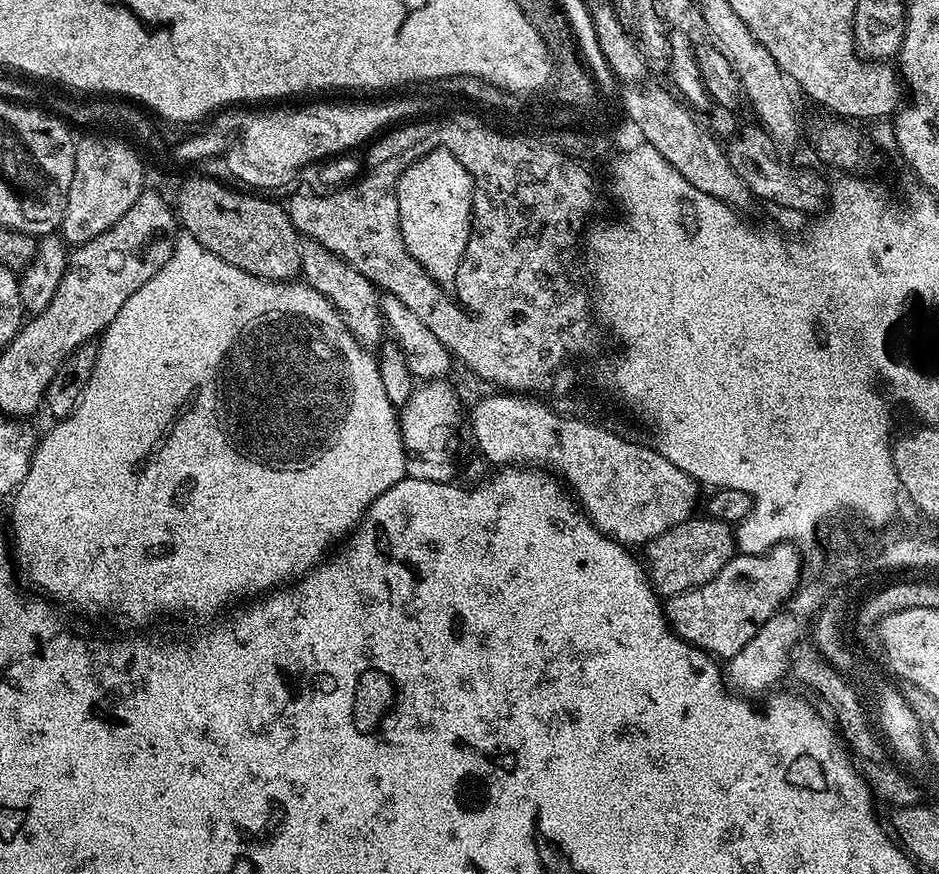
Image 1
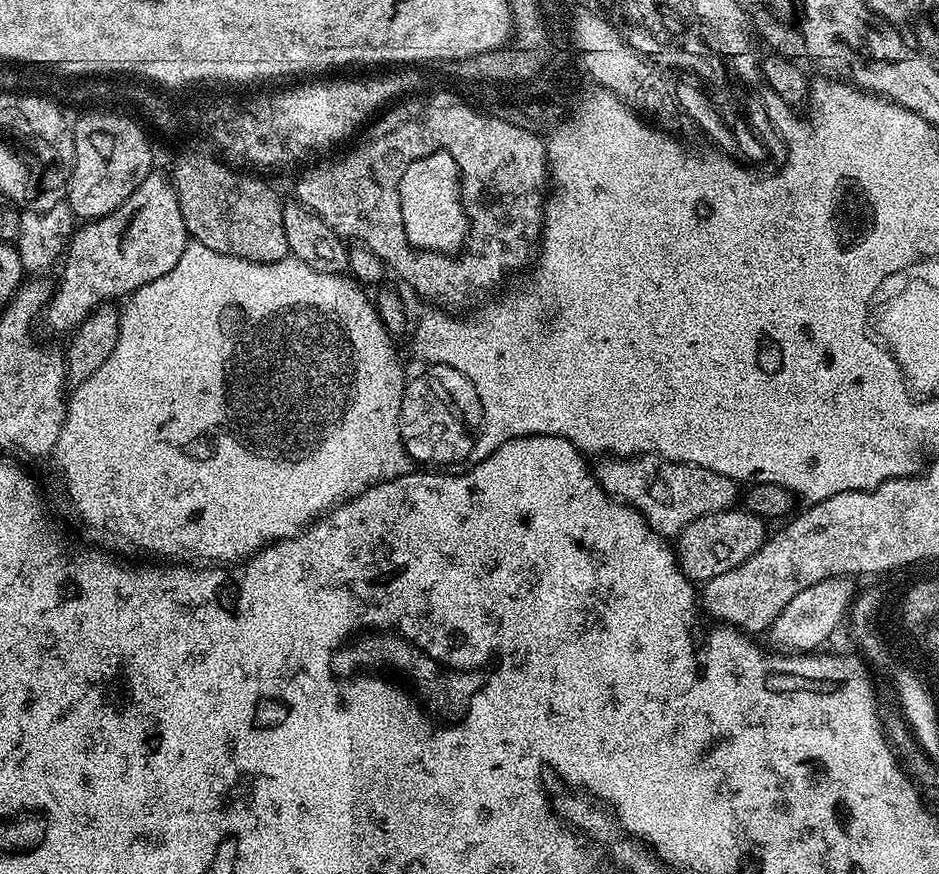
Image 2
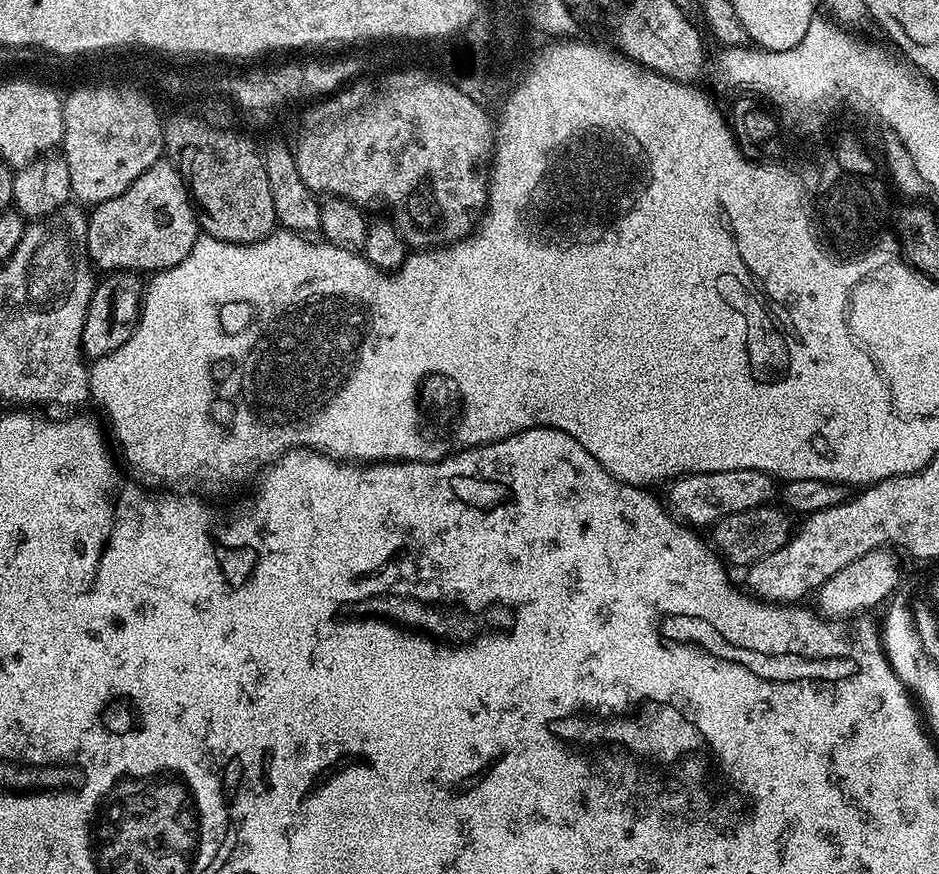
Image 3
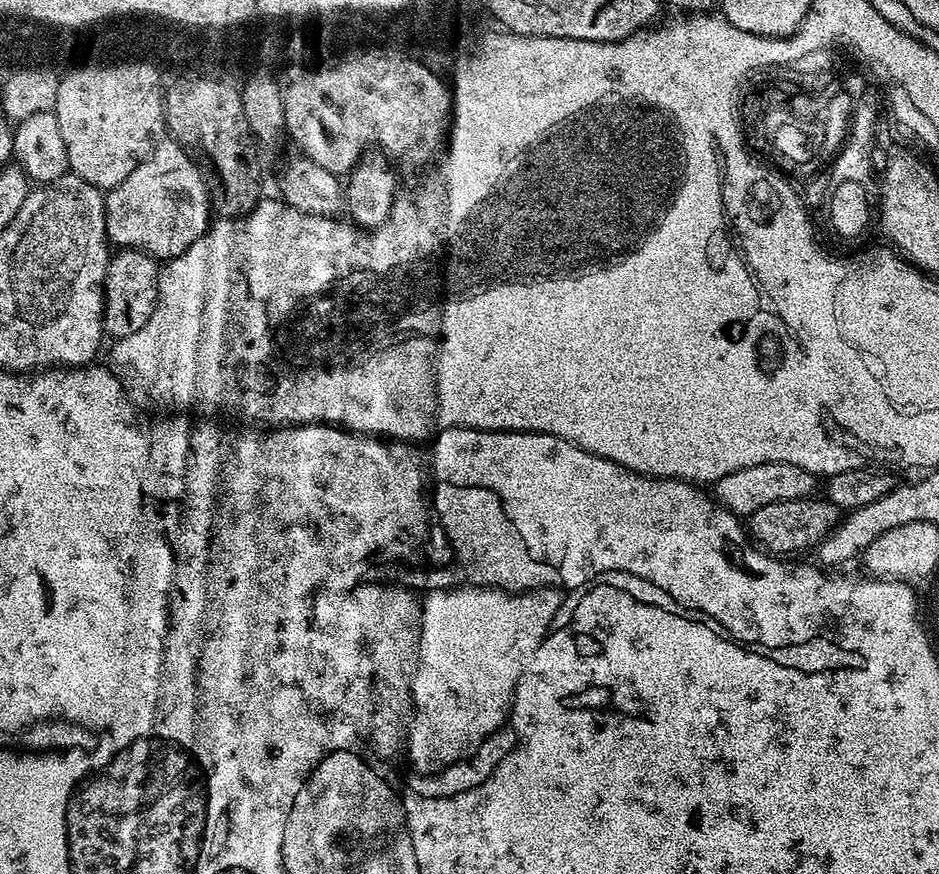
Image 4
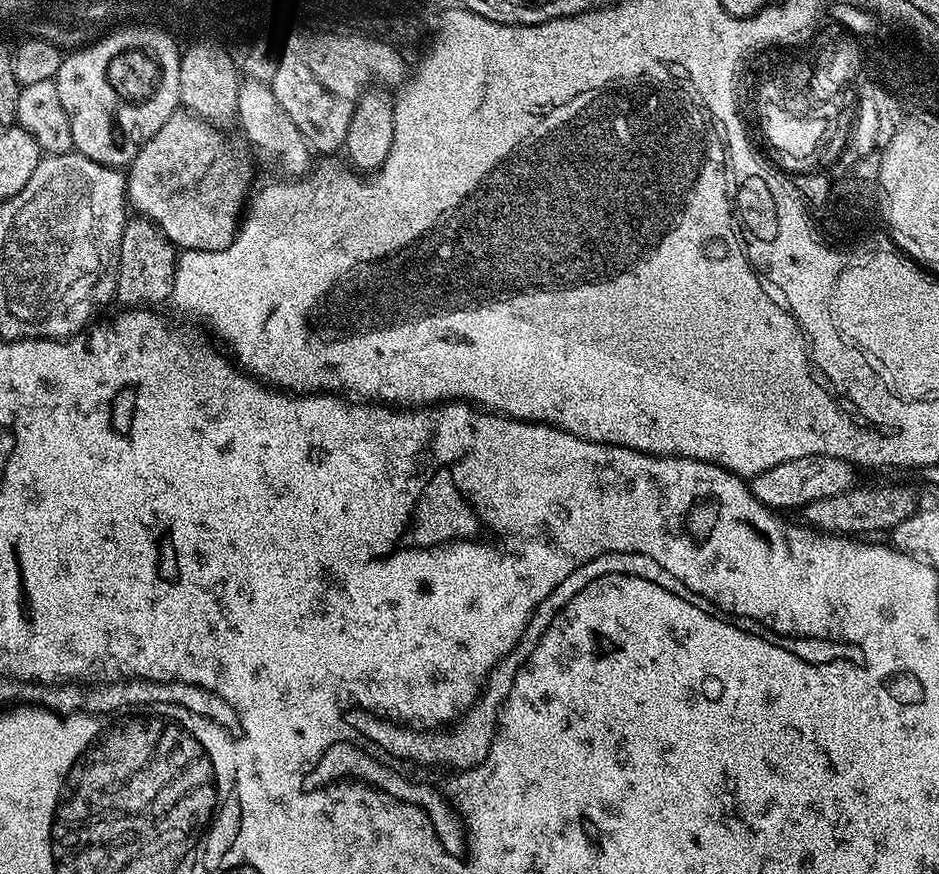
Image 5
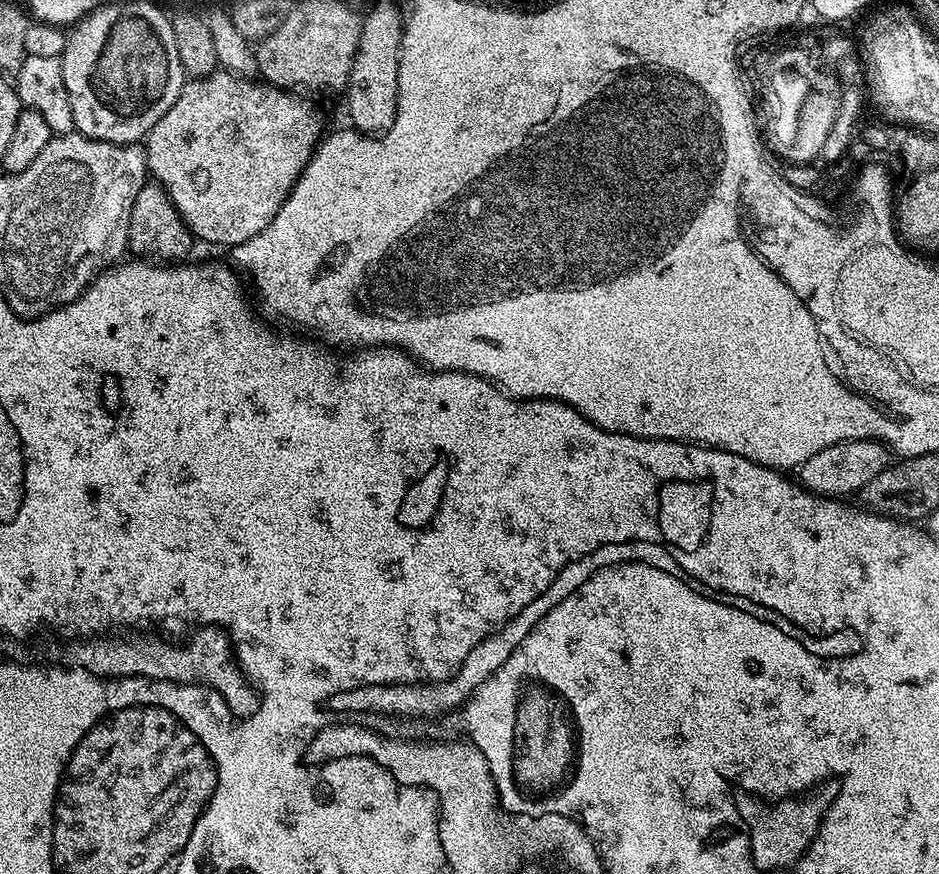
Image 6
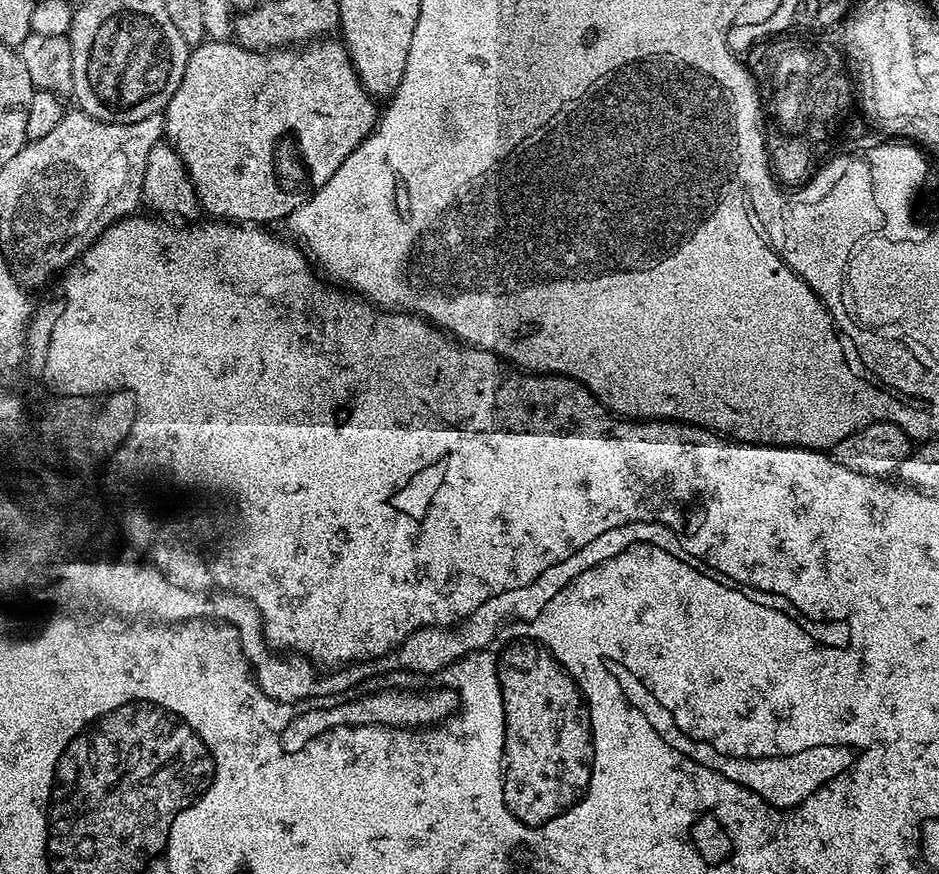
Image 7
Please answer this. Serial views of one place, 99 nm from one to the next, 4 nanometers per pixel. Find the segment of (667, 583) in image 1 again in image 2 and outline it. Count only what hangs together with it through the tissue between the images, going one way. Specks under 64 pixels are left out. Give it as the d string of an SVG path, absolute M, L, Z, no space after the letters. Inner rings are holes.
M739 507L726 512L715 512L709 516L690 522L674 540L674 551L678 567L693 582L707 582L716 576L742 566L746 558L758 554L760 547L770 535L769 525L753 512L745 512Z

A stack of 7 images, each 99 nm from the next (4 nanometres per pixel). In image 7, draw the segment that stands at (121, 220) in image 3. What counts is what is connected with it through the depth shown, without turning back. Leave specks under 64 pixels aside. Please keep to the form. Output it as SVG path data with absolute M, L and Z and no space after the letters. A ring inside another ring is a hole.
M208 38L205 39L204 43L195 45L189 51L188 61L186 62L186 74L182 74L182 82L178 82L178 90L174 90L167 108L162 113L164 118L164 135L167 143L179 154L182 162L185 164L188 176L193 182L199 200L199 207L205 213L208 211L212 215L209 217L215 218L220 222L231 222L233 224L272 226L275 220L283 221L302 203L302 196L299 196L296 192L287 192L278 181L272 180L276 176L275 170L272 169L272 147L283 136L292 135L296 139L296 144L300 147L300 156L304 159L304 164L308 167L309 174L312 175L313 185L319 186L325 184L330 178L330 174L334 174L334 170L338 170L338 166L342 166L342 162L350 156L352 151L371 132L375 132L378 123L377 101L364 89L358 74L352 69L352 60L348 57L347 48L344 47L339 39L332 39L336 38L317 38L305 43L303 46L285 46L271 50L257 50L239 42L233 42L231 39L211 40Z

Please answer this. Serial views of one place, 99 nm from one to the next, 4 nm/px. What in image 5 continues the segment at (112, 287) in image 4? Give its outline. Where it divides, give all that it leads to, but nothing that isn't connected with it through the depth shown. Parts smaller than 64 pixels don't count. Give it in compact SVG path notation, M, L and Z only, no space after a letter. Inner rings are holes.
M131 217L125 221L122 236L122 246L119 247L118 274L116 275L115 299L121 300L124 306L160 306L163 300L167 301L172 295L174 286L174 270L176 269L176 246L163 236L160 229L150 220L143 217Z

